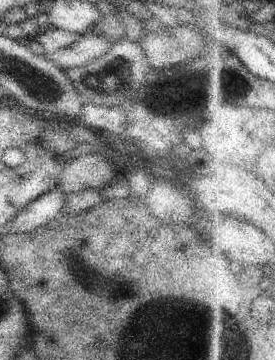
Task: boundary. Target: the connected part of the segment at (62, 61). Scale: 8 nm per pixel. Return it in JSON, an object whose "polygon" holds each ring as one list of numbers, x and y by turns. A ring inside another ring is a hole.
{"polygon":[[94,29,81,35,80,40,70,46,70,48,62,48,55,54,55,60,60,69,68,70,68,68,83,67,90,64,96,58,104,56,116,42,110,42,106,36,96,34]]}

